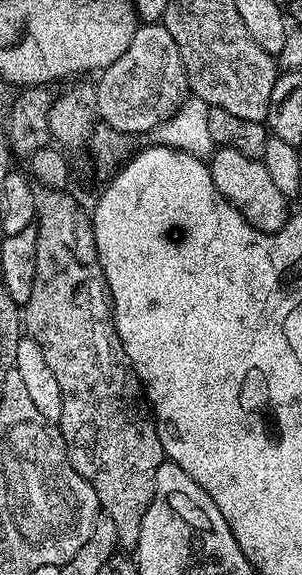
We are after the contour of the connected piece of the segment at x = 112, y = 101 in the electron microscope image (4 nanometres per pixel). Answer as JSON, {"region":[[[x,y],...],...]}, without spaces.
{"region":[[[162,23],[141,24],[130,39],[130,47],[99,77],[95,82],[97,118],[115,132],[129,135],[151,134],[179,111],[189,92],[178,45]]]}

